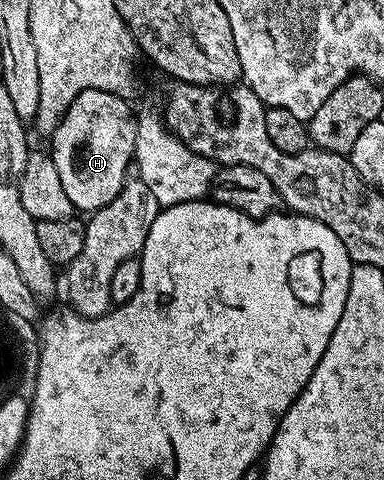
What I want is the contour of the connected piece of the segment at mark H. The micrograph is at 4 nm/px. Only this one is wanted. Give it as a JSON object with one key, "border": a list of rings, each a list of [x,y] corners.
{"border":[[[83,90],[83,94],[79,94],[75,102],[71,102],[59,126],[51,134],[53,165],[55,170],[59,170],[59,182],[78,213],[98,212],[100,208],[112,204],[118,196],[122,195],[126,187],[124,186],[125,175],[131,172],[131,165],[134,163],[133,151],[137,133],[137,116],[129,108],[132,108],[130,101],[111,94],[107,90]]]}

